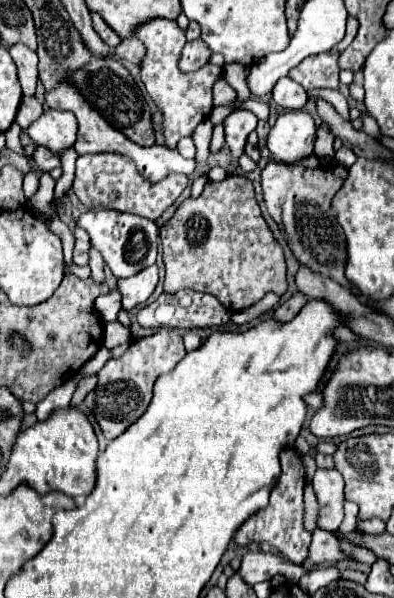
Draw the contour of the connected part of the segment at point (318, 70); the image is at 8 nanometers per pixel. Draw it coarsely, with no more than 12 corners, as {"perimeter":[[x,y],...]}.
{"perimeter":[[351,21],[345,41],[311,55],[289,71],[305,89],[339,87],[341,51],[359,23]]}

